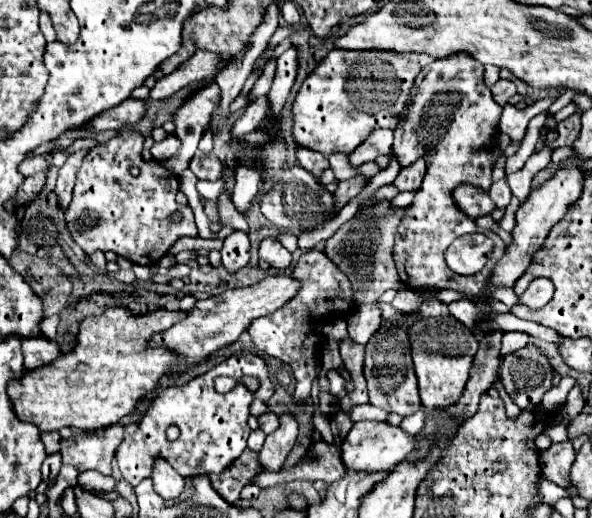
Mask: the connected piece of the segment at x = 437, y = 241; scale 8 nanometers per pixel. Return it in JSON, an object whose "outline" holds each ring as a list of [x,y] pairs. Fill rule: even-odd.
{"outline":[[[468,54],[448,56],[444,60],[434,60],[416,76],[408,108],[404,116],[400,116],[400,126],[394,130],[392,154],[402,168],[414,164],[424,158],[426,162],[426,184],[414,196],[414,202],[406,208],[402,224],[398,226],[394,238],[394,262],[404,286],[412,290],[420,290],[424,286],[438,290],[458,290],[468,295],[477,296],[487,290],[491,298],[506,306],[518,304],[512,287],[491,287],[488,279],[496,258],[506,252],[506,244],[492,231],[485,234],[494,242],[490,260],[484,270],[476,276],[460,276],[452,272],[444,262],[446,246],[450,246],[460,234],[478,232],[478,226],[472,218],[460,212],[458,204],[452,198],[456,186],[472,184],[482,188],[484,192],[492,186],[492,170],[502,154],[494,146],[490,148],[492,138],[498,134],[496,126],[502,114],[502,106],[498,106],[490,94],[490,88],[484,86],[484,66]]]}

